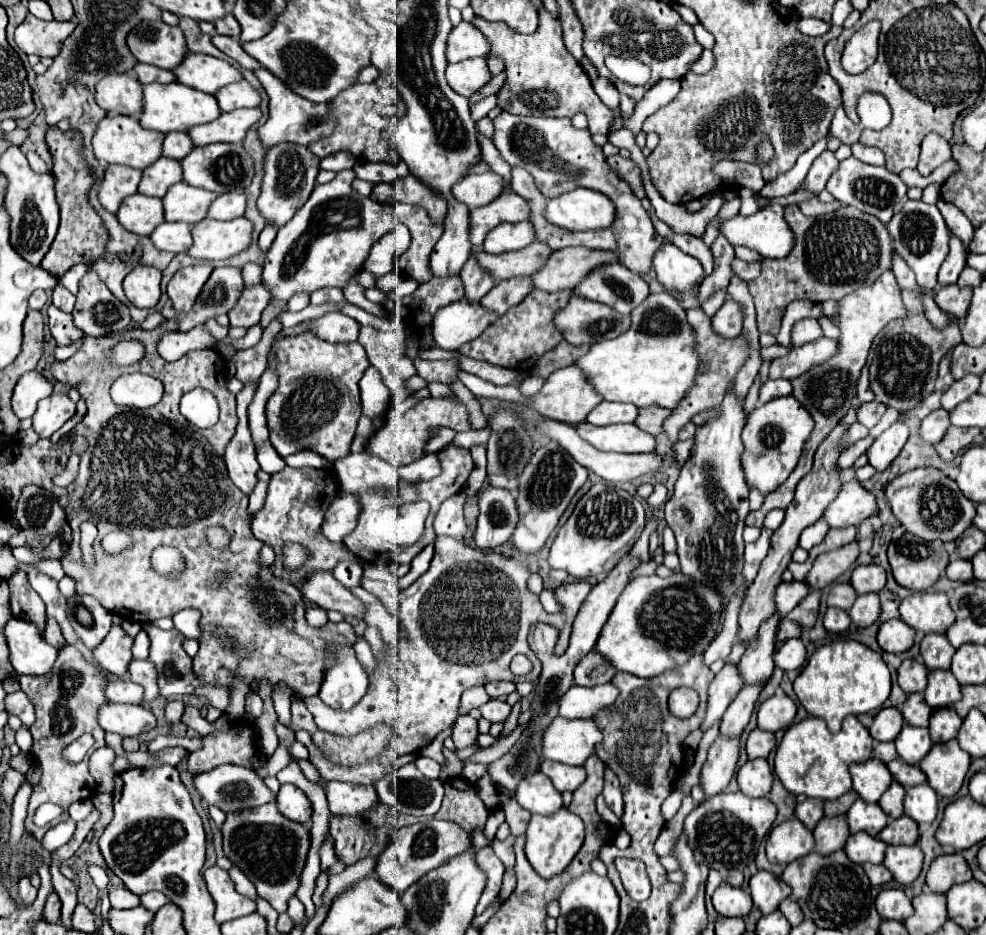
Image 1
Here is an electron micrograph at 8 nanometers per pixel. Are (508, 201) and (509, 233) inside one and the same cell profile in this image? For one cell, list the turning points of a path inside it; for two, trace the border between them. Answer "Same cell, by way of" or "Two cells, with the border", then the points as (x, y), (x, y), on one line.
Two cells, with the border (481, 249), (487, 234), (493, 228), (499, 226), (500, 223), (515, 223), (529, 219)

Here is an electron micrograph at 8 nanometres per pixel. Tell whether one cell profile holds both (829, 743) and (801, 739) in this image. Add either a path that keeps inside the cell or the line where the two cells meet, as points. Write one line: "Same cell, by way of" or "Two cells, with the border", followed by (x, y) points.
Same cell, by way of (815, 744)

